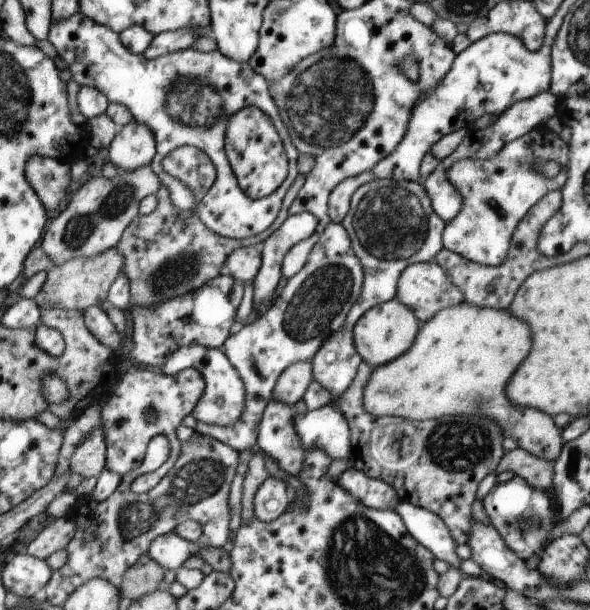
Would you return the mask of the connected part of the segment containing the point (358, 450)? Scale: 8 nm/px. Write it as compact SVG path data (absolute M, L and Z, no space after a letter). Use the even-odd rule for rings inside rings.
M362 362L358 368L349 390L339 399L333 399L317 382L311 381L302 395L302 402L307 411L319 409L325 403L335 403L346 419L351 429L351 468L360 471L371 479L381 480L392 487L399 501L409 502L411 505L429 510L439 516L445 527L450 531L453 541L457 545L465 545L472 528L471 505L476 494L477 484L493 473L505 450L502 447L504 441L504 427L499 426L493 418L478 415L453 415L425 421L409 421L401 417L373 417L366 414L362 408L362 389L366 379L372 372L371 367ZM397 441L399 452L389 452L391 444Z

